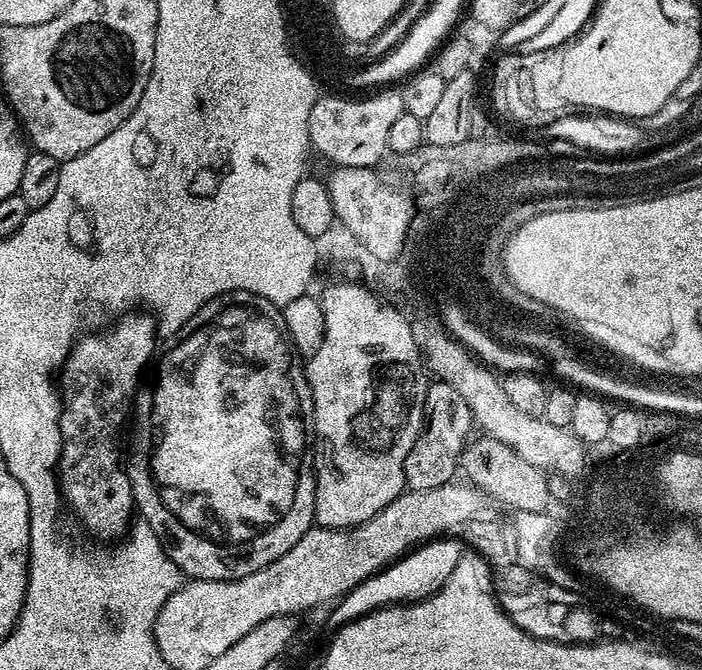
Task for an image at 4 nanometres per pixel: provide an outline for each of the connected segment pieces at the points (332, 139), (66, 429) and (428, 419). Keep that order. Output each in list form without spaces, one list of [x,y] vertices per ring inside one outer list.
[[[403,91],[380,92],[377,96],[368,96],[365,100],[347,100],[344,96],[321,95],[314,102],[314,110],[310,110],[308,119],[308,143],[329,160],[329,165],[338,168],[376,168],[379,160],[386,156],[388,143],[386,138],[398,114],[404,111]]]
[[[125,314],[115,321],[107,329],[109,330],[105,336],[96,336],[100,334],[84,334],[77,339],[72,346],[71,354],[64,360],[62,367],[58,372],[58,392],[62,397],[62,407],[60,409],[60,462],[58,465],[58,483],[60,485],[60,494],[65,505],[72,507],[72,512],[93,532],[96,536],[101,536],[104,540],[115,541],[117,538],[123,537],[129,531],[130,525],[134,520],[134,501],[132,498],[132,487],[130,486],[130,478],[128,477],[128,469],[122,463],[122,452],[116,449],[116,431],[120,428],[120,423],[124,419],[129,419],[130,409],[133,407],[133,397],[137,395],[136,387],[140,384],[140,371],[149,364],[153,359],[156,348],[156,336],[158,337],[158,325],[151,315],[148,314]]]
[[[443,382],[429,383],[424,399],[424,420],[420,423],[418,438],[414,438],[414,446],[410,446],[410,454],[406,454],[404,463],[404,483],[411,490],[434,490],[443,484],[453,483],[455,472],[460,468],[460,456],[464,453],[464,445],[468,443],[474,432],[472,411],[454,390],[454,386]]]

